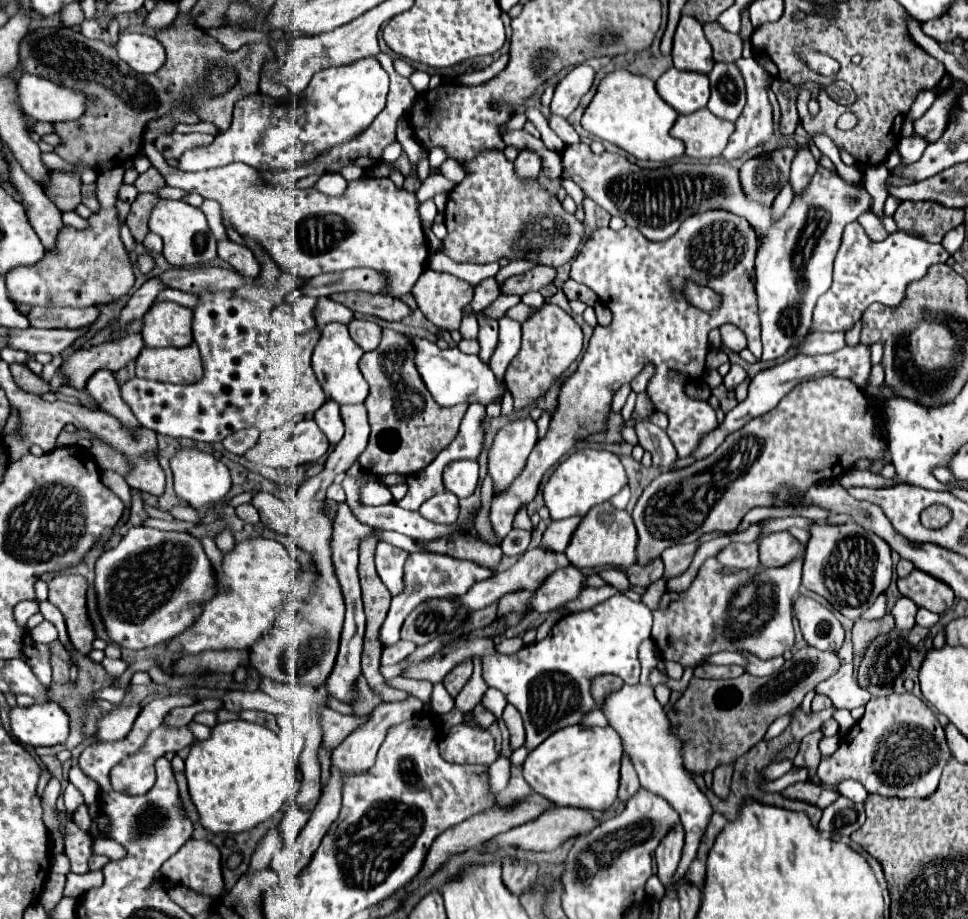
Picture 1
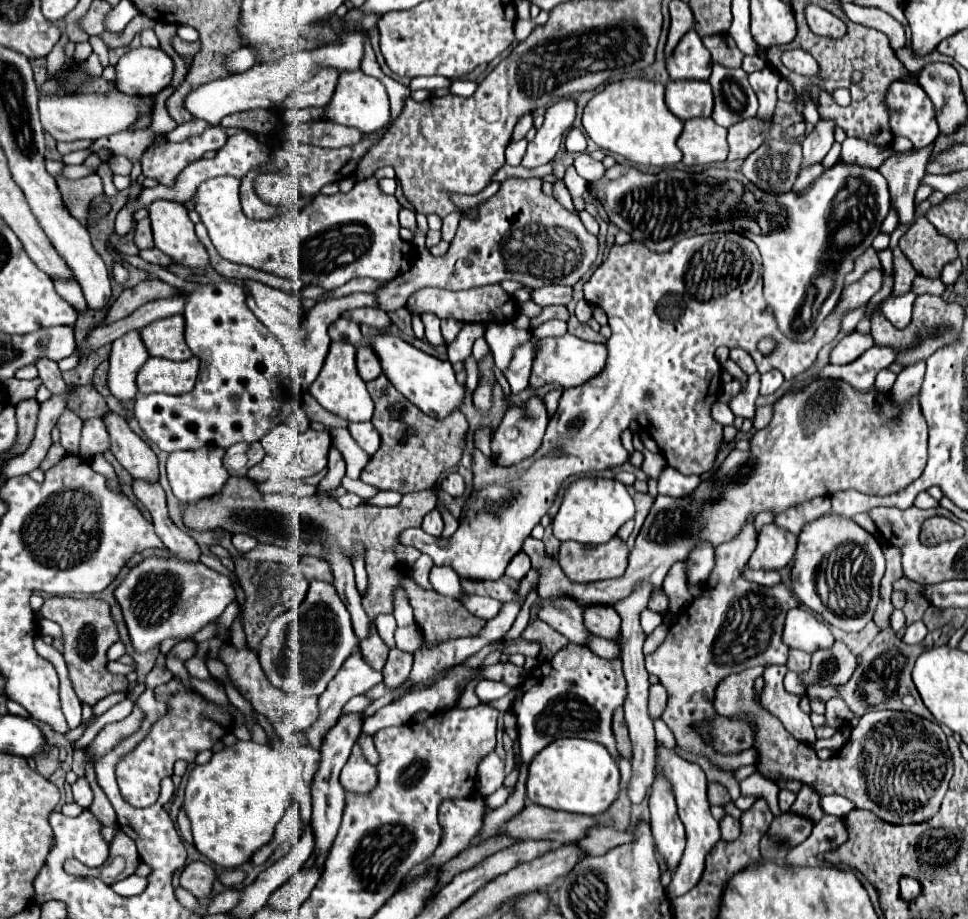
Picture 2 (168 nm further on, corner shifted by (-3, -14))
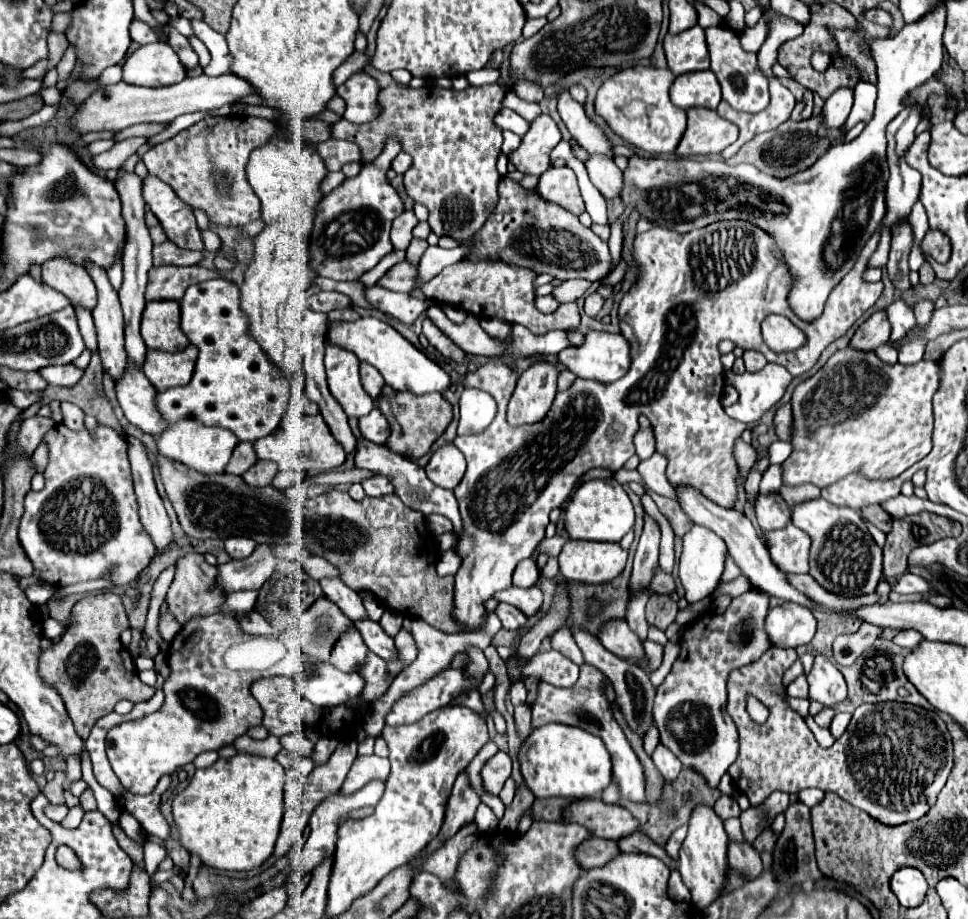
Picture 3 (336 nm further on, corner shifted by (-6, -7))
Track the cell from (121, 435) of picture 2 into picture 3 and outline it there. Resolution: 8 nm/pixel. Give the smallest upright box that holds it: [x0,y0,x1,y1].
[128,435,172,549]

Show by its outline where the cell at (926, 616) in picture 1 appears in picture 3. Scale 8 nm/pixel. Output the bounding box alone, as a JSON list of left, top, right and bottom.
[894,631,922,649]

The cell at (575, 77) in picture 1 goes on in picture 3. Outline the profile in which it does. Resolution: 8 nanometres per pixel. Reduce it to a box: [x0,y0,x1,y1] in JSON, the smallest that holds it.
[508,115,562,175]

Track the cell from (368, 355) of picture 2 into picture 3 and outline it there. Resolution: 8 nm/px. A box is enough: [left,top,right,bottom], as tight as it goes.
[360,363,384,399]

